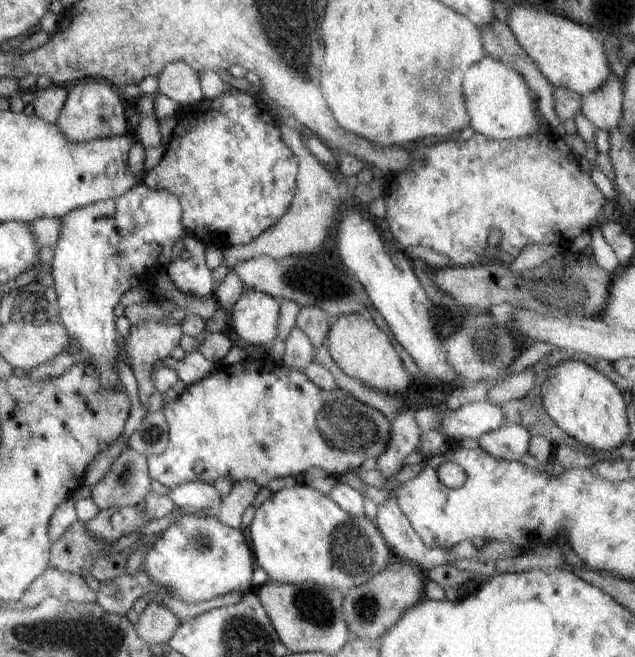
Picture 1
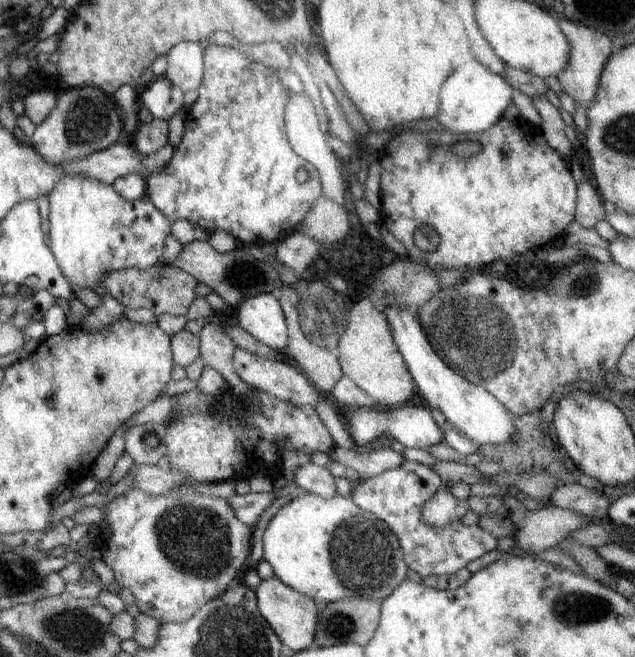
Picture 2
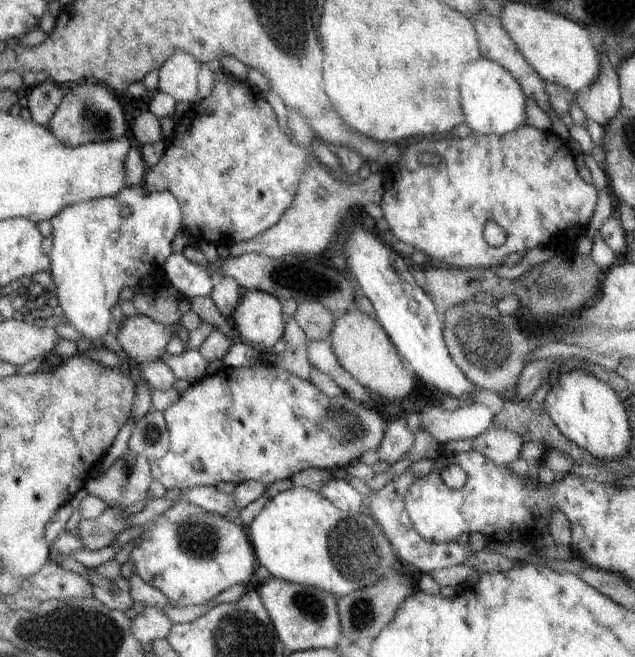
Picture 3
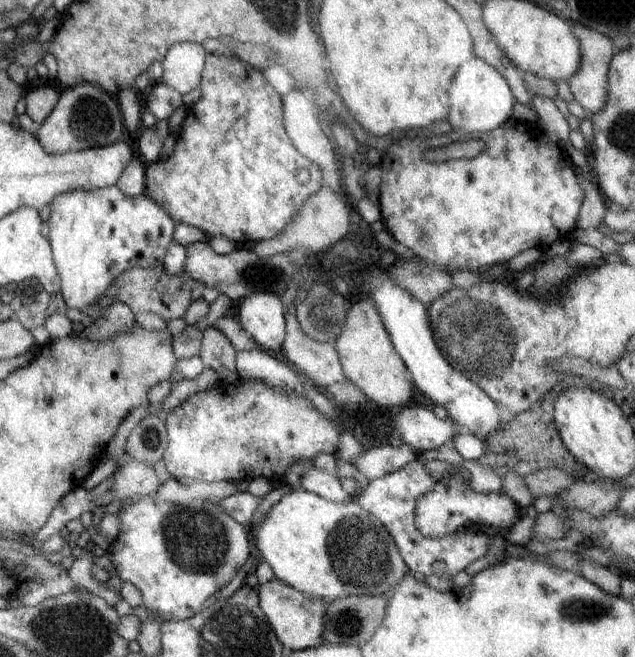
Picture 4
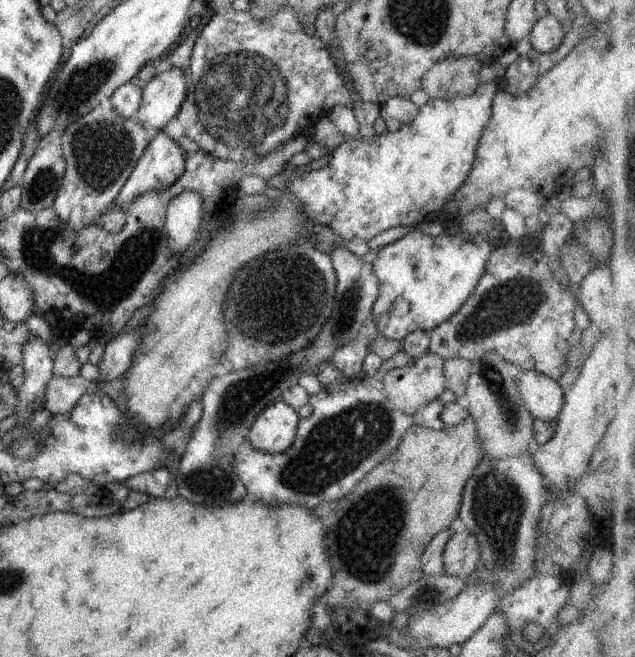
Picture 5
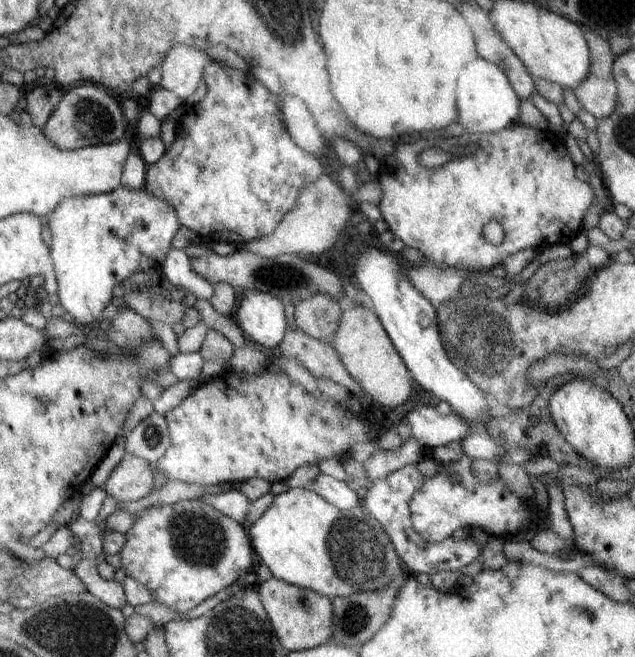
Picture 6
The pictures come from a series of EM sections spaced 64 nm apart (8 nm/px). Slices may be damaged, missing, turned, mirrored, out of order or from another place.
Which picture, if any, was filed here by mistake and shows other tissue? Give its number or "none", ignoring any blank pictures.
5

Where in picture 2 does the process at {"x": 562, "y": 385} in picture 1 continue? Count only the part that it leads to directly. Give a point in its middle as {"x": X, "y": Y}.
{"x": 594, "y": 433}

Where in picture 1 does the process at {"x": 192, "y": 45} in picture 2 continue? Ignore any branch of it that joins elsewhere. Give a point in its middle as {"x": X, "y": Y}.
{"x": 177, "y": 81}

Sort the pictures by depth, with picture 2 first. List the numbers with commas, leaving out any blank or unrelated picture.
2, 4, 6, 3, 1

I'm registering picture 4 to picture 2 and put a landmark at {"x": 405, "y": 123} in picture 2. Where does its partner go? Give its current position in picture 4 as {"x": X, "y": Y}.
{"x": 405, "y": 123}

